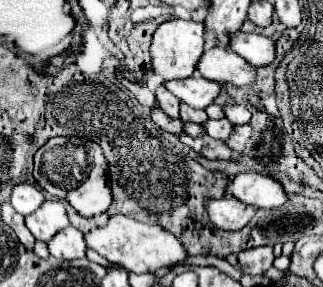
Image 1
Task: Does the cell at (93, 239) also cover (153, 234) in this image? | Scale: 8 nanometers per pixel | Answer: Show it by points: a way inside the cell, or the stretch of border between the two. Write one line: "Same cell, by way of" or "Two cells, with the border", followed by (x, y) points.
Same cell, by way of (123, 232)

